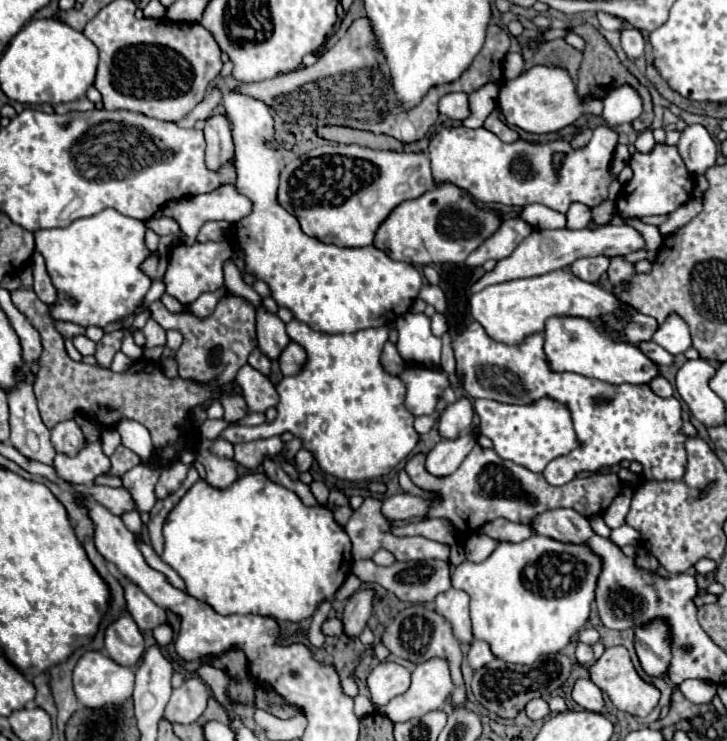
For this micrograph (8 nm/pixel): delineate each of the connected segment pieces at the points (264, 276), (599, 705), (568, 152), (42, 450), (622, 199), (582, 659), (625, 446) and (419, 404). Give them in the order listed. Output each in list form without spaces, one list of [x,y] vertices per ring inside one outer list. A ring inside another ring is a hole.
[[[227,90],[223,94],[223,106],[227,110],[227,118],[233,124],[235,166],[237,166],[235,186],[253,202],[253,212],[247,218],[239,220],[233,228],[235,242],[245,250],[245,272],[253,272],[259,280],[265,280],[279,306],[289,308],[297,320],[309,324],[313,330],[319,332],[339,334],[393,324],[401,314],[409,312],[423,284],[423,278],[413,268],[413,264],[391,260],[383,250],[377,250],[375,246],[341,248],[307,236],[301,230],[297,218],[277,204],[279,172],[285,166],[285,154],[281,150],[271,148],[273,116],[269,106],[265,106],[265,102],[257,102],[257,98],[249,98],[249,94],[237,94],[237,90]]]
[[[577,678],[571,696],[585,710],[603,712],[603,696],[601,696],[601,690],[589,678]]]
[[[605,124],[595,128],[589,144],[583,148],[573,148],[565,140],[555,140],[549,144],[515,140],[505,144],[485,128],[469,130],[457,126],[437,132],[431,138],[427,152],[431,156],[433,178],[437,184],[451,182],[485,204],[499,202],[507,206],[527,206],[537,202],[565,214],[573,202],[595,208],[609,198],[609,184],[615,180],[611,162],[617,144],[617,132]],[[557,152],[565,154],[559,166],[553,164],[553,154]]]
[[[21,378],[13,388],[7,390],[9,400],[9,424],[11,424],[11,442],[27,458],[39,460],[53,466],[55,448],[49,442],[49,430],[41,422],[33,384],[27,378]]]
[[[655,144],[655,148],[647,154],[635,152],[629,160],[629,166],[633,168],[633,178],[621,188],[615,200],[617,214],[621,218],[645,218],[653,214],[671,214],[691,198],[693,176],[685,170],[677,146]]]
[[[579,642],[579,644],[577,644],[577,652],[575,652],[575,656],[577,656],[577,662],[579,662],[579,664],[587,664],[587,662],[591,662],[591,660],[593,660],[593,646]]]
[[[473,322],[463,334],[453,340],[455,360],[457,360],[457,378],[463,384],[463,390],[469,398],[489,398],[505,404],[527,404],[539,400],[543,396],[551,396],[563,402],[573,416],[573,424],[577,430],[577,438],[583,442],[581,448],[571,450],[567,456],[553,460],[545,470],[543,476],[553,486],[563,486],[571,482],[581,472],[599,472],[601,468],[609,468],[621,460],[637,460],[643,464],[643,478],[645,480],[679,480],[685,472],[687,456],[685,456],[685,436],[681,432],[681,404],[677,398],[659,398],[655,396],[649,386],[633,386],[633,384],[607,384],[595,378],[585,378],[581,374],[571,372],[551,372],[543,354],[543,336],[529,334],[525,342],[517,346],[509,346],[489,338],[481,324]],[[593,398],[605,398],[607,404],[595,404]]]
[[[407,368],[401,374],[401,380],[407,386],[405,406],[413,416],[429,416],[435,412],[443,390],[449,384],[449,378],[439,368]]]

